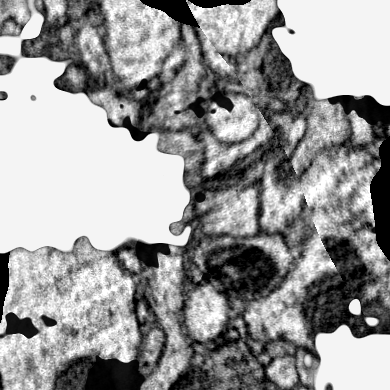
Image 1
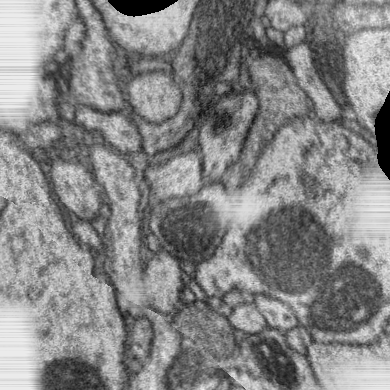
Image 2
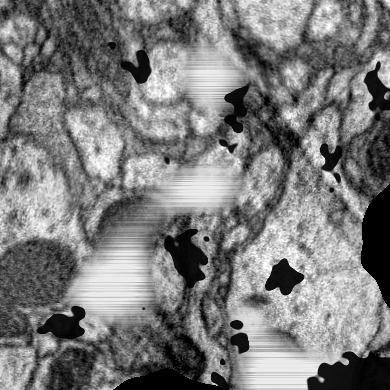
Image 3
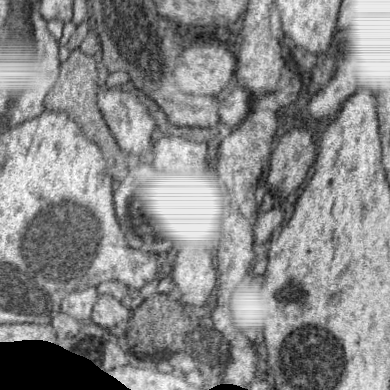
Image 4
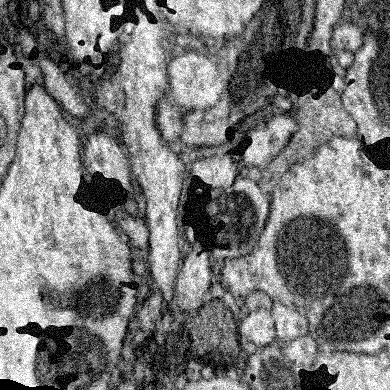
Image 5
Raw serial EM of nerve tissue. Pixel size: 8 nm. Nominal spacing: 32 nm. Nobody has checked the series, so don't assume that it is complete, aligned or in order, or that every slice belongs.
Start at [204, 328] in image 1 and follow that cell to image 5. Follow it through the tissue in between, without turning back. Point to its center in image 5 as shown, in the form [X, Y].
[194, 277]

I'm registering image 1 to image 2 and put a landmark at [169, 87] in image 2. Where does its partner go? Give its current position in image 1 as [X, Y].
[249, 111]

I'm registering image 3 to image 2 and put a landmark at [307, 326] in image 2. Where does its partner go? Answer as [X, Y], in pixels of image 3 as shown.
[32, 332]

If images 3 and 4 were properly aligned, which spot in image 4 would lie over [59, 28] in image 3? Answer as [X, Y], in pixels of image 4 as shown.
[94, 9]

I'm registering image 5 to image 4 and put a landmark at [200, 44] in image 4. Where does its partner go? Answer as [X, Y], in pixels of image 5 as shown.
[202, 53]

